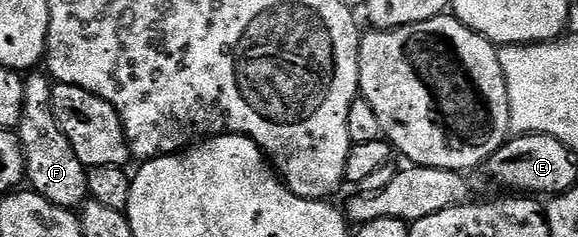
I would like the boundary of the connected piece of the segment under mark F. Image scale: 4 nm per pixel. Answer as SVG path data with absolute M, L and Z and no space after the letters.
M30 74L24 85L23 119L17 128L18 141L25 152L25 174L30 188L61 209L80 208L88 198L88 168L82 163L67 135L63 134L53 111L52 82L46 75Z

